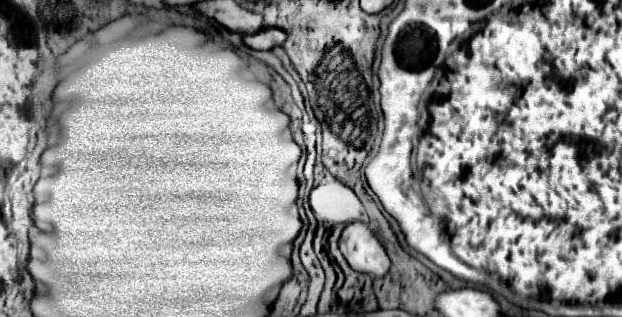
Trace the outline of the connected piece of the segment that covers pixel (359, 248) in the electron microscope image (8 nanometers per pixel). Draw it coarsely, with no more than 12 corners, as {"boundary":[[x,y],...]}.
{"boundary":[[349,222],[339,248],[353,270],[385,276],[385,248],[365,222]]}

